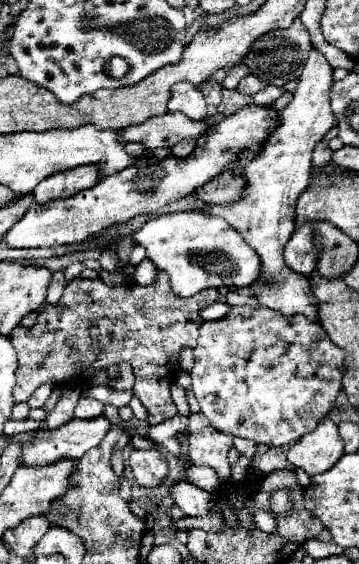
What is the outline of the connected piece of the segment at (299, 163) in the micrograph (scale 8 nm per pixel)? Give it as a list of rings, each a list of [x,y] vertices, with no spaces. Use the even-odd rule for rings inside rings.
[[[311,51],[309,59],[303,67],[303,73],[299,77],[297,91],[293,95],[293,101],[281,111],[281,123],[275,129],[275,133],[265,143],[263,151],[241,171],[241,177],[245,179],[245,191],[243,195],[233,203],[205,203],[197,201],[191,209],[201,211],[211,217],[223,217],[229,221],[243,239],[259,253],[263,263],[261,277],[251,285],[257,293],[257,299],[263,307],[275,309],[283,315],[305,315],[311,321],[319,323],[319,313],[311,283],[305,275],[291,271],[283,261],[283,249],[289,241],[291,233],[295,231],[295,203],[299,195],[307,189],[309,177],[311,177],[311,153],[315,145],[325,137],[329,129],[337,125],[335,115],[329,105],[329,87],[333,83],[333,67],[327,63],[327,59],[321,55],[321,51]]]

